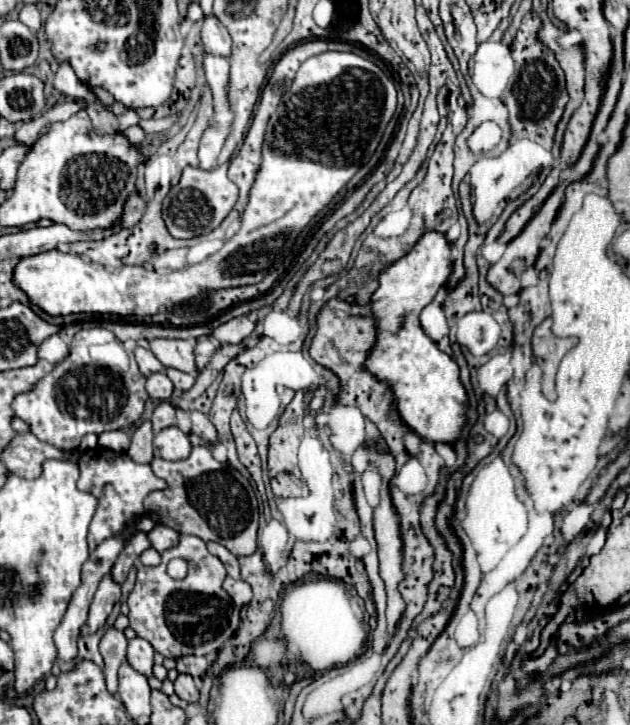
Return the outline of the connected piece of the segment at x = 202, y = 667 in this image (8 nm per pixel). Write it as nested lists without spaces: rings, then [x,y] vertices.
[[[189,655],[189,657],[179,657],[177,659],[177,671],[179,673],[187,673],[191,677],[203,677],[209,669],[209,663],[205,657],[195,657],[195,655]]]

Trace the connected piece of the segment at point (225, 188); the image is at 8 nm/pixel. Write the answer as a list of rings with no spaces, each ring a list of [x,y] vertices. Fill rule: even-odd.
[[[229,163],[219,165],[211,171],[185,167],[181,181],[175,187],[171,187],[167,199],[163,201],[163,221],[175,239],[191,239],[197,235],[211,233],[229,215],[239,191],[237,185],[227,177],[227,165]]]

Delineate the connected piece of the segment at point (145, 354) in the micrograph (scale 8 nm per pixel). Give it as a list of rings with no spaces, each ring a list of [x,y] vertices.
[[[137,347],[137,349],[135,349],[135,361],[137,361],[137,365],[139,365],[139,371],[141,371],[145,377],[149,377],[151,373],[157,373],[157,371],[163,369],[161,361],[159,361],[149,349],[143,349],[143,347]]]

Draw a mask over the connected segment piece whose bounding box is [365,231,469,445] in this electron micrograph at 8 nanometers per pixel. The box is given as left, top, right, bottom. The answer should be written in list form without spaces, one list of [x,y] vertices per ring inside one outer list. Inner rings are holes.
[[[439,231],[425,233],[417,245],[387,271],[381,271],[379,289],[373,293],[377,345],[365,367],[385,379],[395,397],[401,421],[429,443],[455,443],[467,425],[469,397],[459,377],[457,363],[445,355],[421,329],[419,315],[451,275],[451,243]]]

